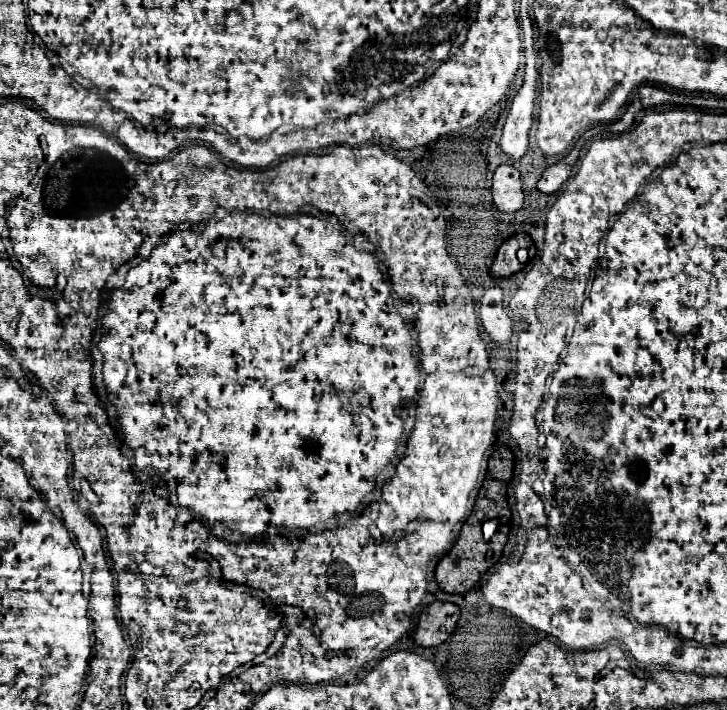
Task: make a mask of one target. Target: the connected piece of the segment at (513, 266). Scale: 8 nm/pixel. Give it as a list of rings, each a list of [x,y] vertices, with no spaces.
[[[518,233],[514,237],[510,237],[508,241],[504,241],[496,253],[496,259],[490,267],[490,275],[494,279],[500,279],[500,277],[510,277],[518,271],[522,271],[522,265],[520,261],[516,259],[516,251],[518,249],[526,249],[530,257],[534,257],[536,253],[536,247],[532,243],[532,239],[526,235],[526,233]]]

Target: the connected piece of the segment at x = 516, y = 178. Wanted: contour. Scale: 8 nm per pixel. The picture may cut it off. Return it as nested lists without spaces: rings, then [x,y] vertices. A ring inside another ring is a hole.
[[[500,165],[494,173],[494,207],[502,213],[516,213],[522,209],[522,203],[520,173],[512,165]]]

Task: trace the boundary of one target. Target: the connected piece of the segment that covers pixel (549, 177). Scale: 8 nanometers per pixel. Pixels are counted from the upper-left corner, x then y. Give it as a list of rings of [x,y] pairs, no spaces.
[[[564,159],[558,161],[558,163],[554,163],[554,165],[550,165],[550,167],[542,173],[536,189],[538,189],[540,193],[546,193],[546,195],[556,193],[556,191],[562,187],[562,183],[570,177],[570,169],[572,169],[572,165],[570,165],[568,161],[564,161]]]

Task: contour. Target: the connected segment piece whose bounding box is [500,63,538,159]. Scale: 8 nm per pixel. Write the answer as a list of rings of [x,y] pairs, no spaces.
[[[528,63],[524,71],[524,83],[512,101],[500,137],[500,149],[510,159],[522,159],[522,155],[528,149],[528,131],[532,127],[536,85],[538,85],[538,69],[534,63]]]

